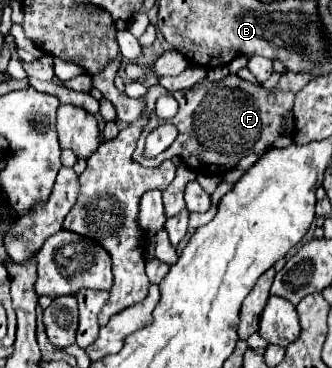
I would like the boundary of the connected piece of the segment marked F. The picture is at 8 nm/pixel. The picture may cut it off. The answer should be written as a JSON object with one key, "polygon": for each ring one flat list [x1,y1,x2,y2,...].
{"polygon":[[122,56,116,57,110,62,110,65,100,73,100,77,92,77,94,79,94,87,114,103,116,111,118,111,118,120,124,122,134,122,140,119,138,115,146,109,148,111,148,123,142,129,138,139,138,147,134,151,134,159,145,167,157,167,178,155,188,167,200,171,200,169,208,169,214,175,222,175,230,169,234,169,234,165,250,155,264,155,268,149,274,147,274,141,288,137,288,129,286,129,286,113,290,113,294,109,294,93,292,91,276,91,276,89,266,89,266,95,260,95,260,85,248,83,244,79,240,79,238,75,226,75,220,81,208,81,202,79,198,81,194,87,188,87,184,91,176,91,174,97,180,103,180,111,174,119,164,121,164,123,172,123,178,129,178,137,172,143,170,149,162,151,156,158,144,158,146,135,156,129,162,119,156,117,154,113,154,103,160,95,166,95,168,91,164,91,162,85,150,87,148,93,144,95,144,99,133,99,122,95,115,83,115,76,120,67]]}

